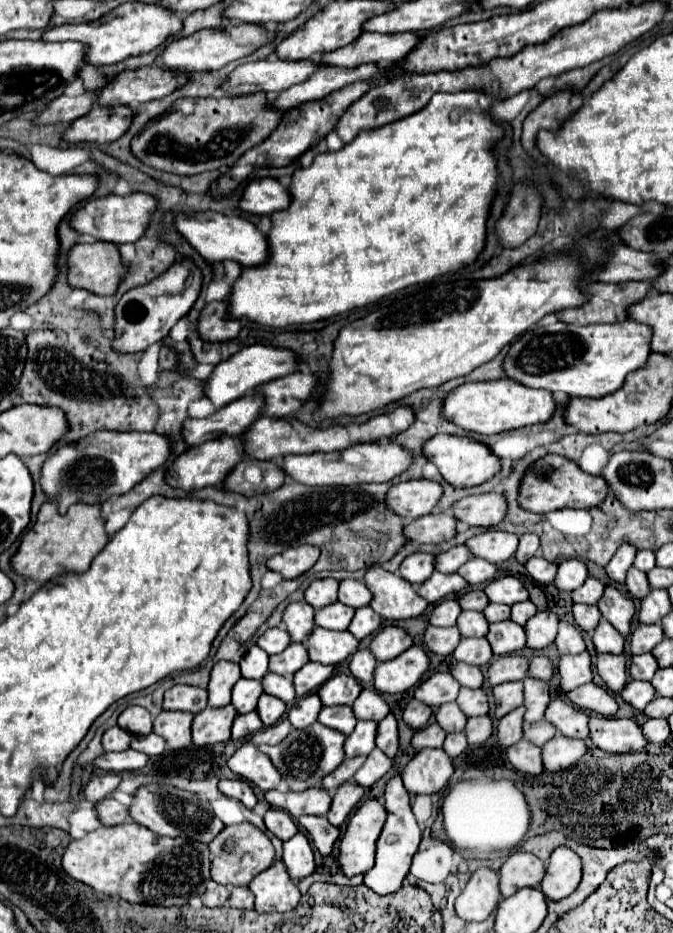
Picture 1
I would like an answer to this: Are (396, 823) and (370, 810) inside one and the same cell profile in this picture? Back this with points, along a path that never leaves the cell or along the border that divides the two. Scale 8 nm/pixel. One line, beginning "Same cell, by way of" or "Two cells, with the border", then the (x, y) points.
Two cells, with the border (364, 876), (369, 869), (373, 868), (376, 857), (376, 844), (386, 823), (387, 812), (382, 801)

